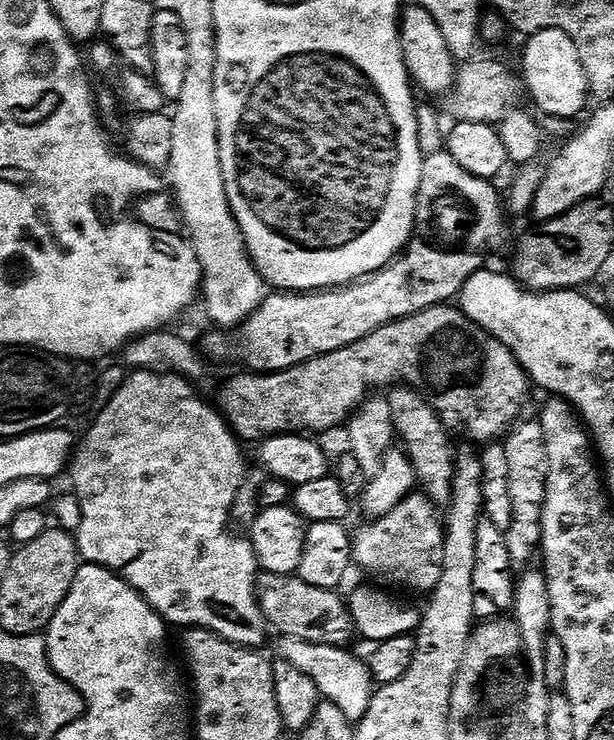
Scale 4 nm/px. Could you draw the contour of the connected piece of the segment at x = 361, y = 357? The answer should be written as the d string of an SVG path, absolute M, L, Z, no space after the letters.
M451 303L436 304L418 314L407 316L404 320L398 320L395 324L380 328L357 344L325 356L315 356L305 364L287 368L285 372L236 376L233 380L226 381L220 392L219 411L232 431L244 442L260 442L270 436L292 434L297 430L324 432L327 428L338 427L340 423L341 427L364 403L369 395L368 388L388 390L403 382L427 393L444 427L453 433L461 432L472 440L484 440L483 442L499 441L521 419L520 411L528 400L528 388L530 389L528 373L498 337L477 326L459 307L452 307L456 306Z

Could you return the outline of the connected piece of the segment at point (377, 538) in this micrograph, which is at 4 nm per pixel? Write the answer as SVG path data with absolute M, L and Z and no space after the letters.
M413 494L406 497L401 504L394 506L394 510L390 514L379 517L373 522L368 522L368 525L366 525L360 533L355 533L354 543L352 546L352 560L354 561L354 564L357 564L357 566L360 567L362 571L369 572L369 574L372 575L374 579L381 580L381 582L384 584L393 584L393 586L396 588L409 588L409 590L412 592L425 592L425 594L431 594L435 592L438 582L444 573L444 544L446 537L446 524L442 519L442 512L441 514L440 512L441 509L437 507L437 505L433 504L432 501L423 494Z

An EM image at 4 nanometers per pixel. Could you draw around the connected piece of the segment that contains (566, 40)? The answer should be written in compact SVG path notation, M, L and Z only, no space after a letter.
M542 30L533 32L527 37L528 45L524 48L524 72L522 71L522 84L532 95L532 100L541 108L544 116L563 116L565 118L576 118L576 115L584 108L584 103L590 100L590 85L588 72L580 57L578 46L562 30Z

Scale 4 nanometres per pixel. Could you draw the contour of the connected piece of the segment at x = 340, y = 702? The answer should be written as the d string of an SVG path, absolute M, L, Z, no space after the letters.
M292 636L283 637L279 641L279 655L298 670L310 674L318 686L321 697L327 703L338 706L342 714L353 722L358 722L366 714L374 695L374 681L367 663L348 653L349 649L334 644L311 644L305 640L295 640Z

